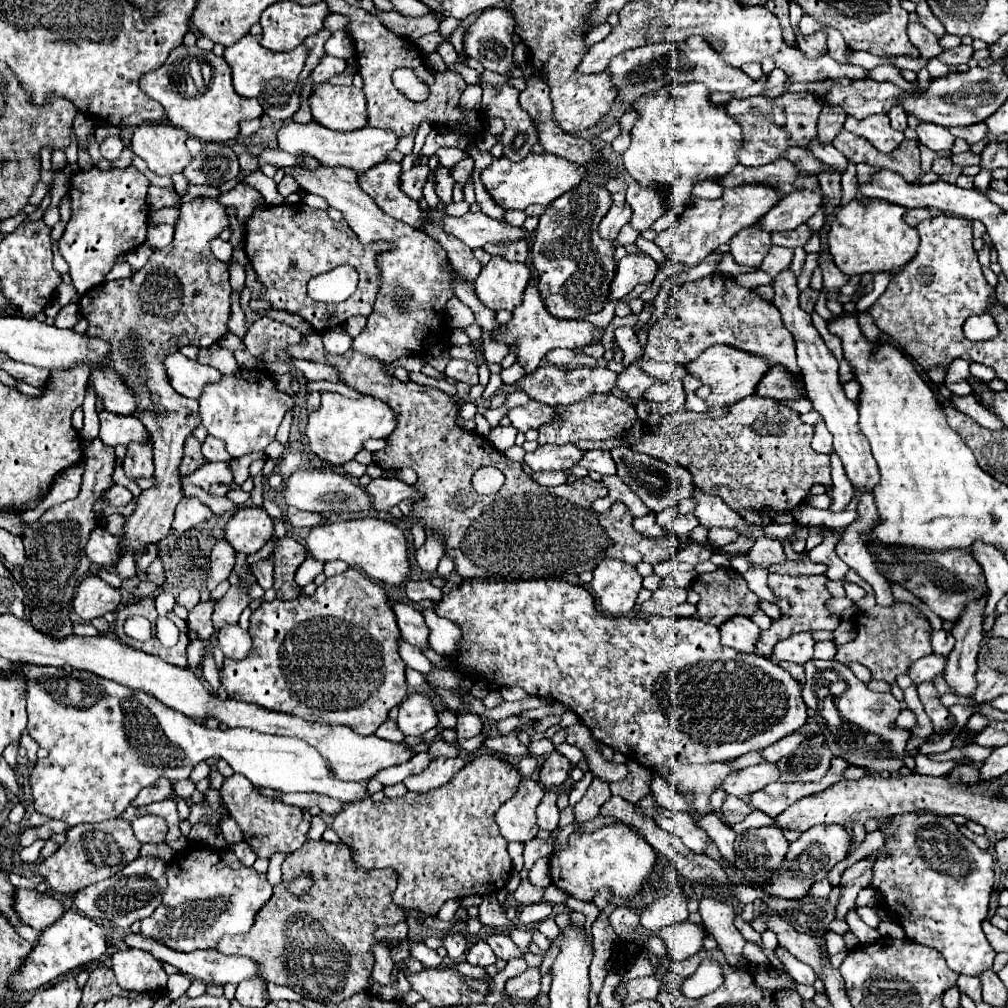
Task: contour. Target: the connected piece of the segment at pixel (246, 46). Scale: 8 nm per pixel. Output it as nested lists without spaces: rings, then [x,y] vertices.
[[[244,35],[234,45],[224,49],[224,59],[232,69],[232,81],[234,89],[242,97],[256,97],[266,99],[258,101],[266,115],[272,119],[292,119],[292,115],[298,111],[300,105],[300,89],[298,89],[298,75],[306,61],[306,47],[298,45],[296,49],[288,53],[274,53],[260,45],[258,35]]]

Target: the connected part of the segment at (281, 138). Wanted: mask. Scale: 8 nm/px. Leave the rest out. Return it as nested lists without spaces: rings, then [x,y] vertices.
[[[316,121],[300,125],[300,123],[286,123],[280,131],[278,131],[278,147],[282,151],[288,151],[292,155],[300,155],[300,153],[308,153],[314,155],[322,165],[344,165],[354,169],[356,173],[364,173],[366,169],[386,161],[388,153],[394,151],[398,145],[398,137],[394,131],[390,129],[376,129],[376,127],[362,127],[356,131],[332,131],[326,129],[322,125],[318,125]]]

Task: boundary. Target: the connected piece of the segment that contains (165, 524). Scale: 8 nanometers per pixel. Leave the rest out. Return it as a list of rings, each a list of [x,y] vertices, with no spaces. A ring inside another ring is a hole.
[[[204,197],[204,199],[194,199],[192,203],[184,203],[180,207],[182,215],[180,221],[176,223],[176,233],[174,241],[164,247],[154,251],[152,259],[130,279],[116,279],[116,281],[104,281],[90,291],[86,291],[80,297],[80,313],[88,321],[88,329],[84,335],[88,337],[100,337],[110,343],[110,353],[108,353],[108,365],[122,375],[124,383],[132,389],[134,397],[138,399],[136,407],[136,417],[144,423],[148,433],[154,439],[154,477],[158,479],[158,485],[154,489],[146,489],[140,493],[140,497],[134,503],[134,513],[126,517],[124,523],[124,535],[118,537],[118,545],[124,557],[128,551],[138,557],[146,549],[148,543],[160,541],[162,537],[168,535],[172,519],[174,519],[174,509],[182,499],[182,475],[180,475],[180,463],[182,463],[182,447],[186,437],[200,425],[200,415],[198,415],[198,401],[188,399],[174,391],[170,387],[164,359],[170,353],[176,353],[182,345],[200,345],[208,347],[216,343],[218,339],[228,333],[228,319],[230,319],[230,283],[228,283],[228,263],[222,263],[220,259],[214,257],[210,251],[210,241],[222,233],[222,229],[229,226],[228,215],[224,211],[224,205],[218,201]]]

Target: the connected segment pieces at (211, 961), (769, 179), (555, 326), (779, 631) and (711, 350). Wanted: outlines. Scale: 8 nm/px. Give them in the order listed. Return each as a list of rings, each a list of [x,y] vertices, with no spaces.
[[[128,933],[128,935],[124,937],[124,941],[126,941],[130,947],[136,947],[136,949],[148,951],[148,953],[152,953],[156,959],[166,961],[166,963],[174,965],[176,969],[180,969],[182,973],[186,973],[186,975],[190,975],[190,977],[194,977],[194,979],[198,979],[198,981],[204,981],[204,983],[216,983],[216,985],[234,983],[234,985],[238,985],[238,981],[260,977],[256,961],[246,959],[246,957],[222,955],[222,953],[216,951],[216,949],[208,949],[208,951],[192,951],[192,953],[178,953],[178,951],[166,947],[166,945],[158,945],[158,941],[150,939],[150,937],[142,937],[142,933]]]
[[[780,157],[778,161],[764,165],[762,169],[746,169],[744,165],[736,165],[732,173],[726,173],[726,177],[722,177],[722,185],[724,187],[734,187],[746,181],[766,181],[768,185],[778,185],[778,189],[782,189],[784,193],[792,193],[798,189],[810,189],[818,195],[822,195],[820,183],[816,175],[804,175],[798,173],[798,167]]]
[[[534,281],[528,283],[524,297],[524,303],[520,303],[514,309],[514,319],[506,325],[502,325],[500,333],[496,335],[496,341],[504,341],[504,343],[516,343],[518,345],[518,353],[516,353],[516,361],[520,361],[526,369],[526,373],[532,373],[540,361],[544,359],[544,353],[548,353],[550,349],[556,347],[582,347],[582,345],[590,345],[598,339],[598,327],[592,325],[590,321],[566,321],[566,319],[556,319],[548,313],[548,309],[544,307],[538,287],[534,285]]]
[[[770,573],[768,575],[768,585],[770,589],[778,595],[790,601],[790,611],[782,613],[782,617],[778,621],[772,623],[772,627],[768,631],[762,631],[762,641],[758,641],[758,653],[768,657],[772,653],[772,647],[780,641],[786,639],[794,633],[800,631],[812,631],[812,629],[826,629],[826,631],[834,631],[840,623],[840,617],[830,613],[824,603],[830,599],[830,593],[824,587],[826,583],[826,575],[788,575],[788,573]]]
[[[712,345],[708,347],[696,361],[688,363],[686,369],[700,377],[704,385],[712,387],[712,393],[708,395],[708,405],[710,407],[726,407],[734,401],[740,401],[748,395],[754,395],[758,381],[768,373],[770,363],[764,357],[758,357],[754,353],[744,353],[742,349],[736,349],[732,345]]]

